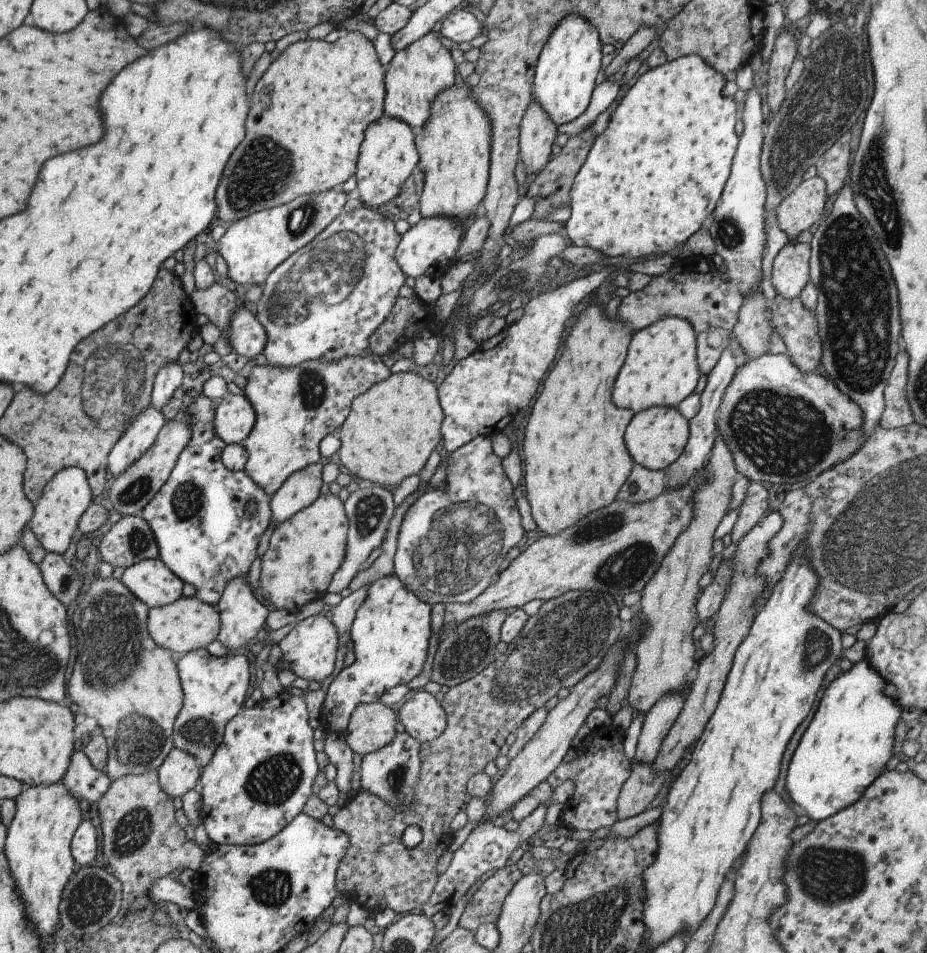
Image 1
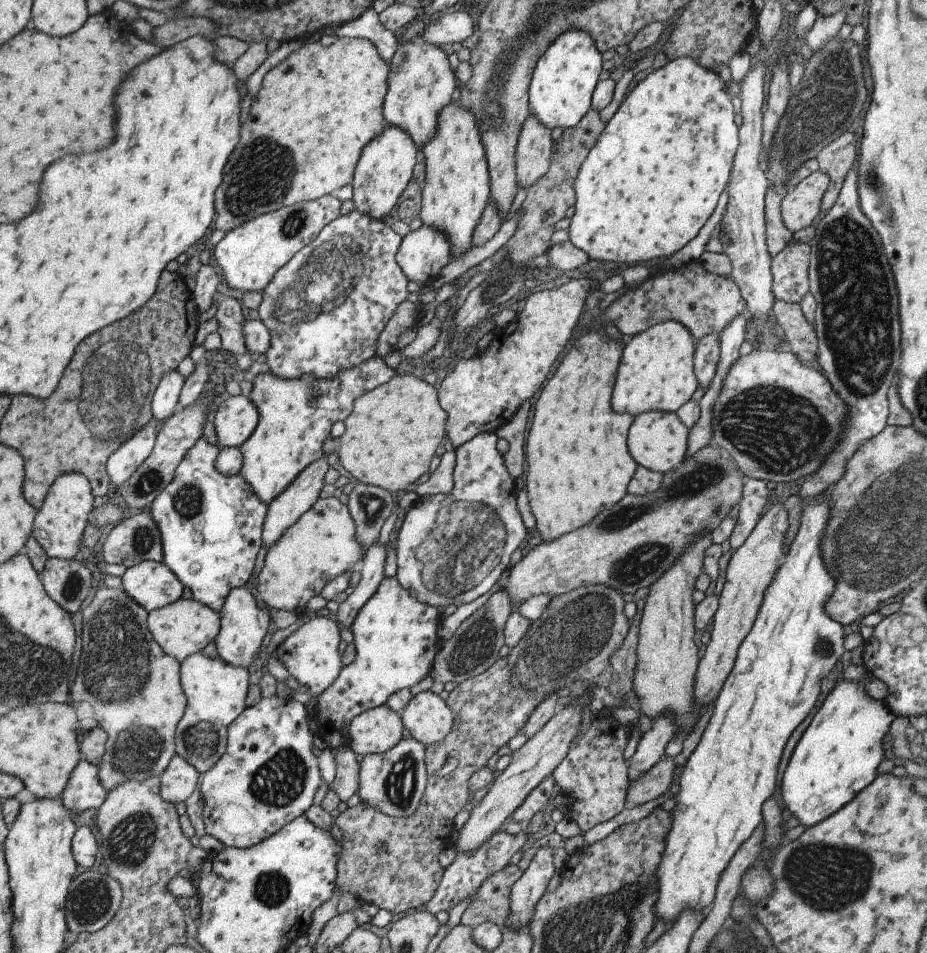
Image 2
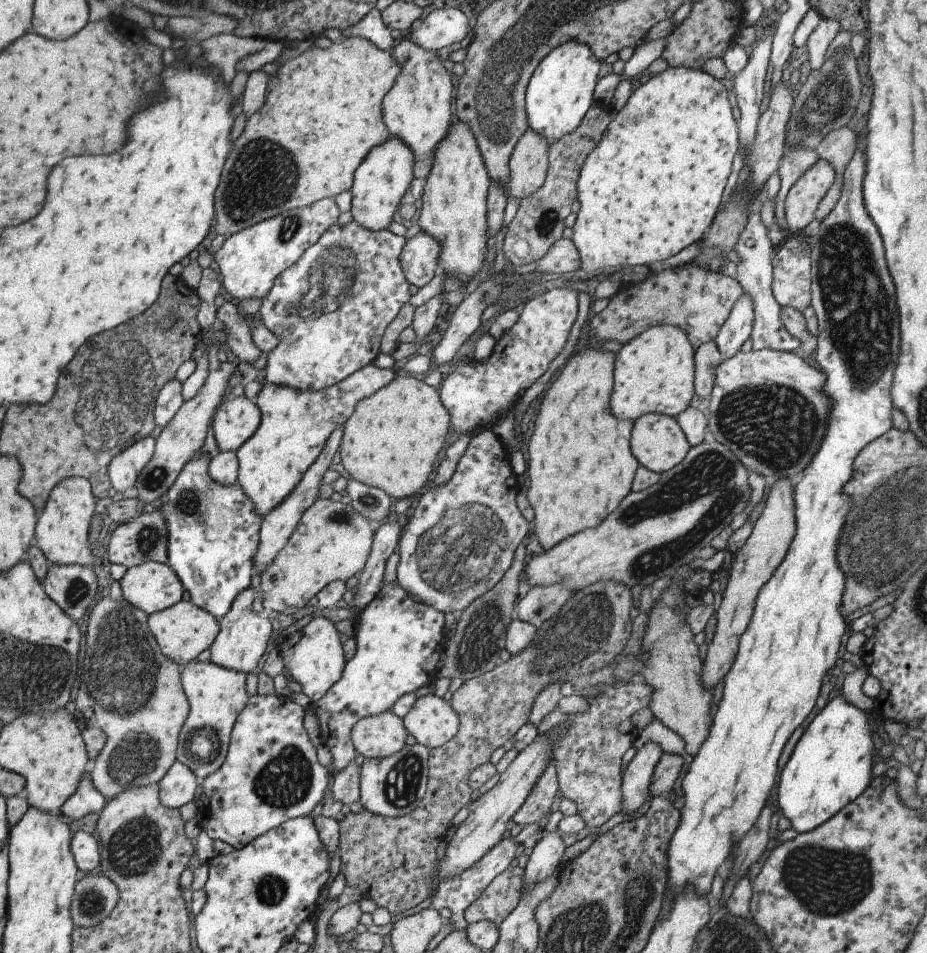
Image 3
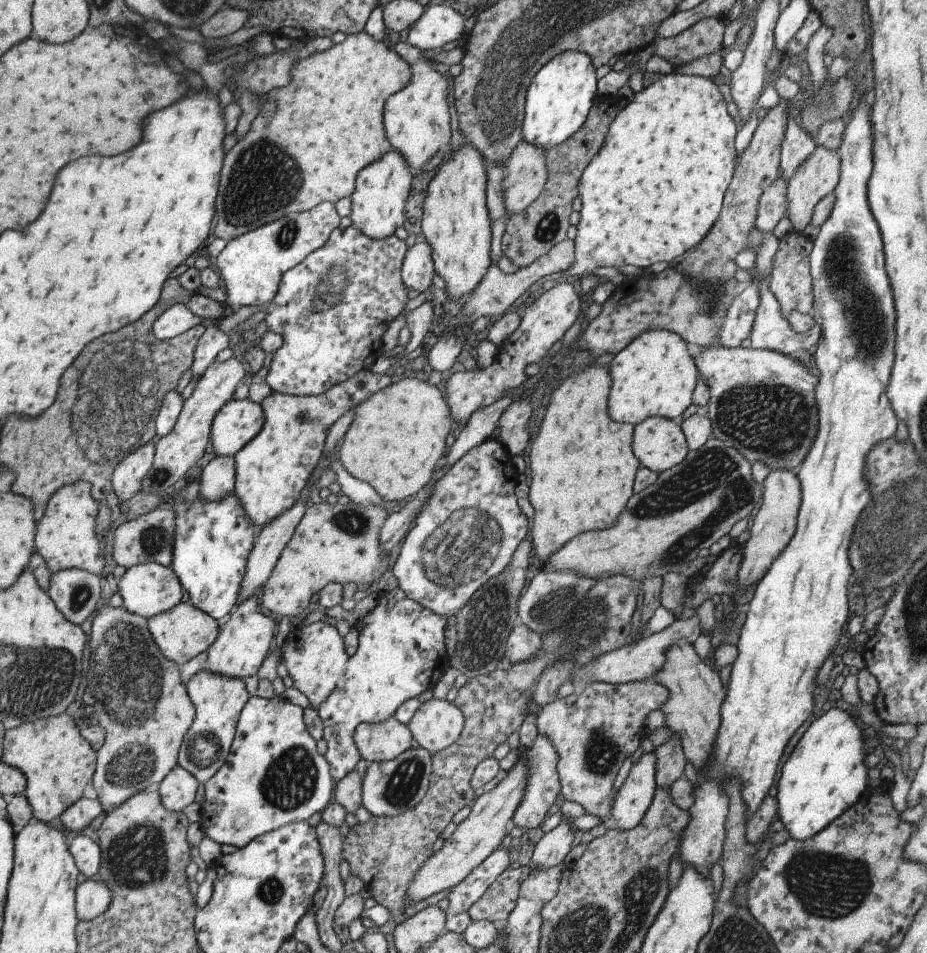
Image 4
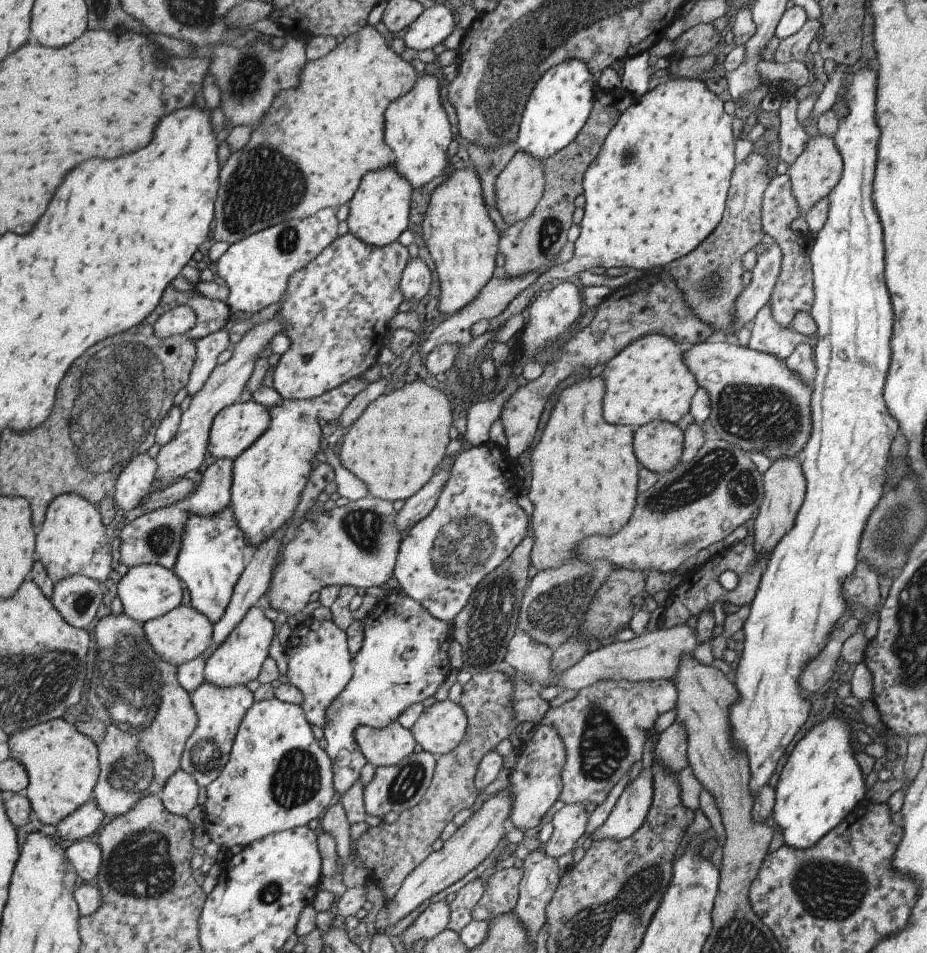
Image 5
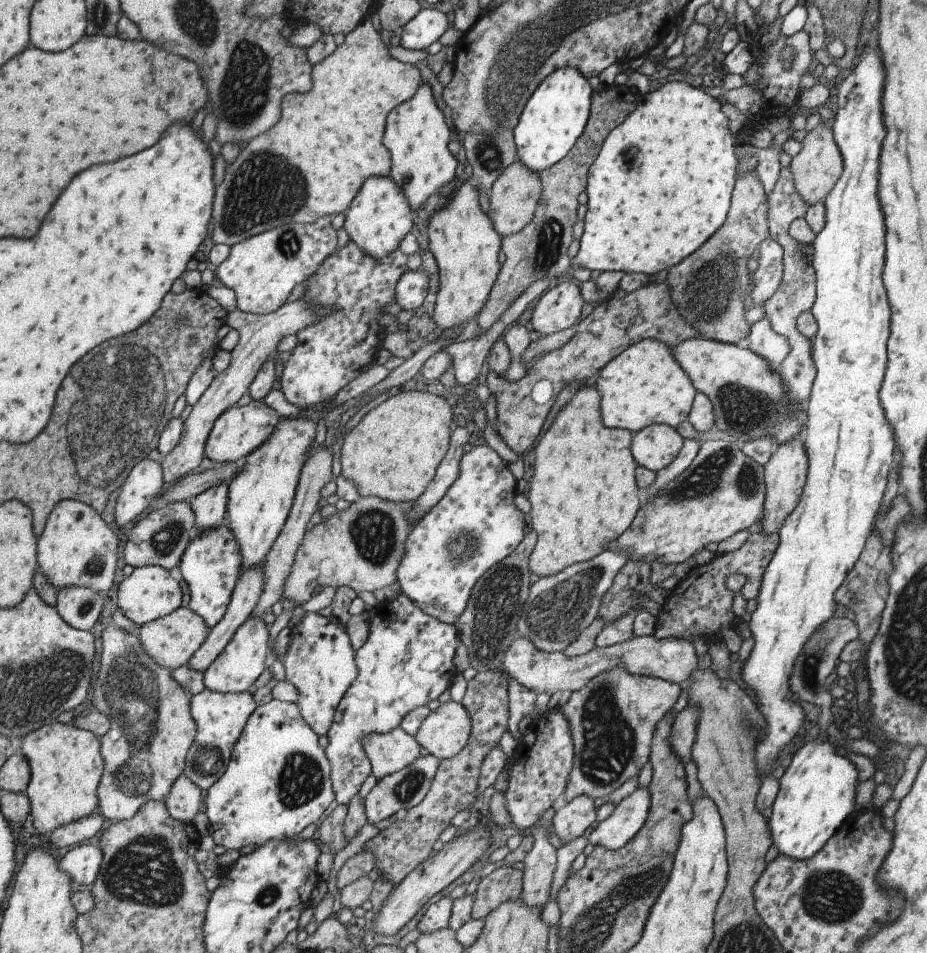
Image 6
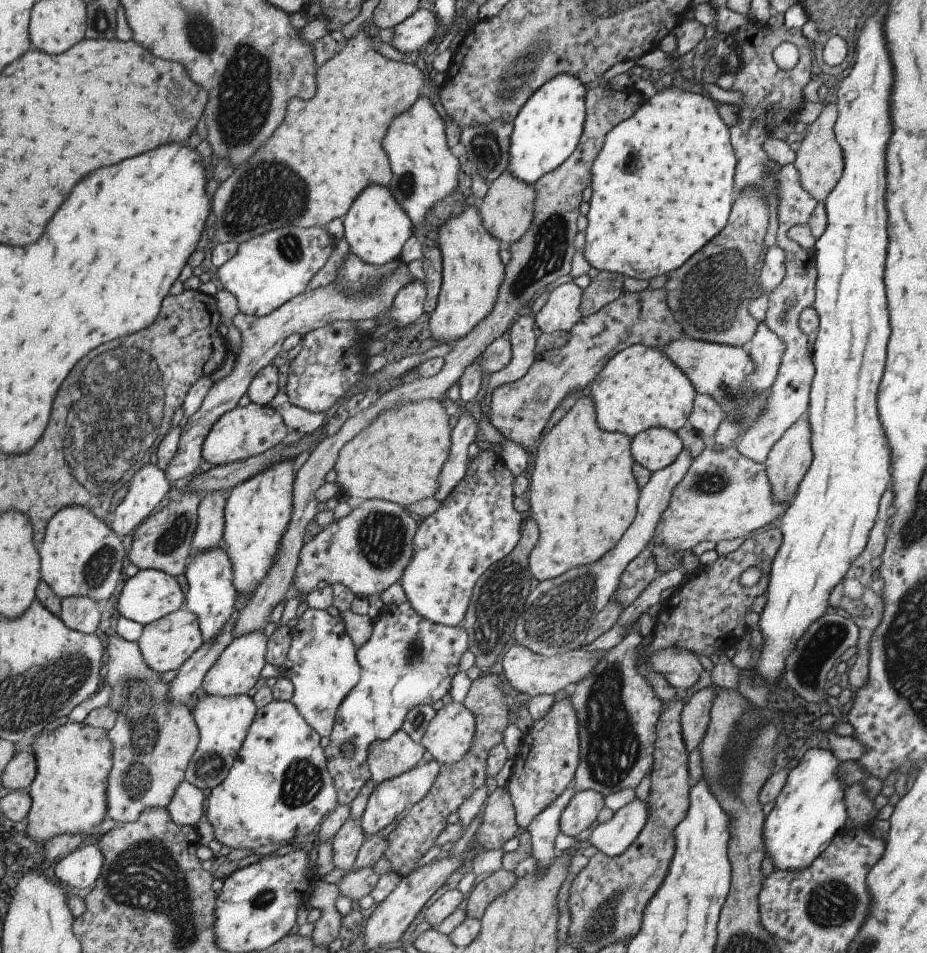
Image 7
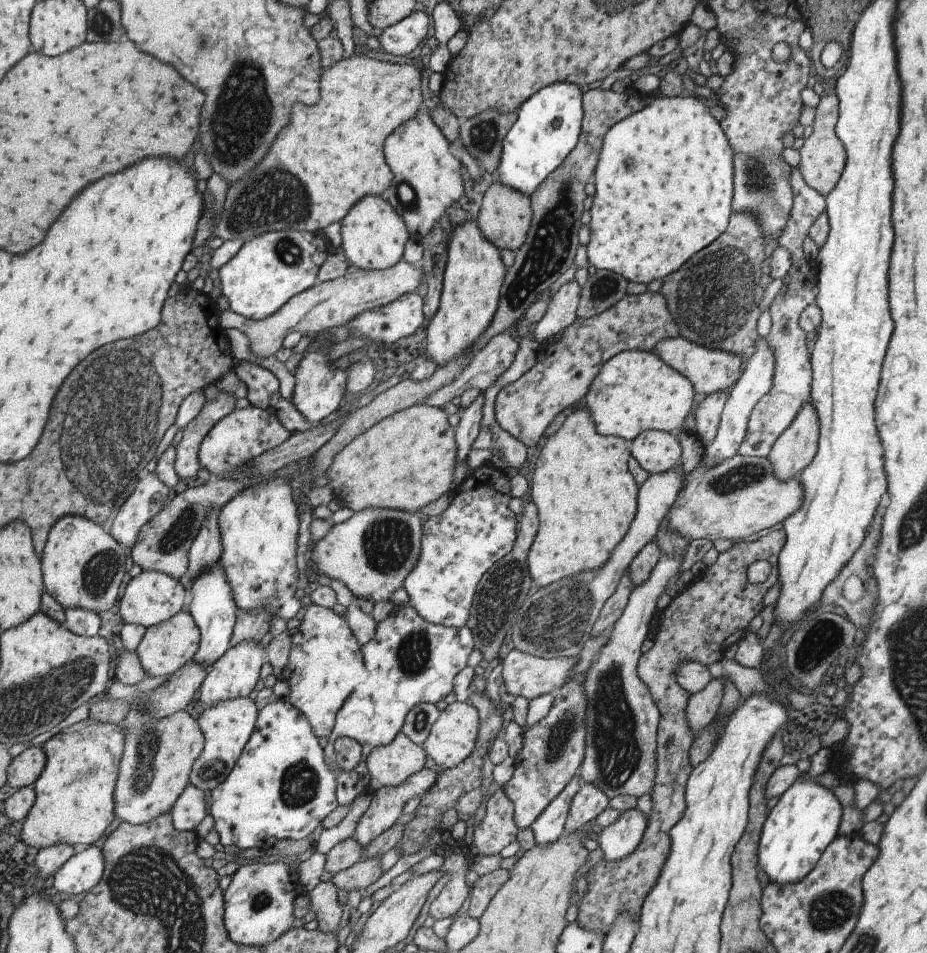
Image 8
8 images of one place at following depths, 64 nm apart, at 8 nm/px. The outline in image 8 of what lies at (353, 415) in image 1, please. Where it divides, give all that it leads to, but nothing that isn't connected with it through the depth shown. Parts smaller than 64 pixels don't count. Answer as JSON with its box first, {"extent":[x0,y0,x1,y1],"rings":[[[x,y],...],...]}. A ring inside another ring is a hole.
{"extent":[327,403,455,512],"rings":[[[418,403],[412,405],[407,409],[395,412],[392,416],[387,416],[377,422],[372,428],[364,431],[362,434],[353,438],[336,456],[333,460],[332,466],[329,467],[327,474],[330,477],[330,483],[328,487],[333,490],[334,499],[338,500],[341,507],[348,507],[352,510],[359,511],[362,509],[369,509],[370,507],[384,507],[387,509],[398,509],[402,511],[418,512],[422,506],[426,506],[429,502],[440,498],[442,494],[449,493],[453,484],[453,466],[455,465],[455,430],[454,427],[448,423],[448,415],[441,407],[433,407],[425,405],[424,403]]]}

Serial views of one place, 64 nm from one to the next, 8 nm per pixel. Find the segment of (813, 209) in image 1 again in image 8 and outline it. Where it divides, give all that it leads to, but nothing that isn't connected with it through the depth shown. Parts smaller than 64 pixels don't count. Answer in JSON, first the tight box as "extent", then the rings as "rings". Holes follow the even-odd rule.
{"extent":[799,94,847,198],"rings":[[[823,94],[820,97],[821,100],[817,106],[816,117],[812,124],[812,133],[807,139],[804,139],[804,144],[799,149],[802,160],[799,170],[805,184],[809,188],[816,190],[818,195],[826,198],[840,181],[845,168],[847,154],[835,131],[839,115],[838,97],[835,94]]]}

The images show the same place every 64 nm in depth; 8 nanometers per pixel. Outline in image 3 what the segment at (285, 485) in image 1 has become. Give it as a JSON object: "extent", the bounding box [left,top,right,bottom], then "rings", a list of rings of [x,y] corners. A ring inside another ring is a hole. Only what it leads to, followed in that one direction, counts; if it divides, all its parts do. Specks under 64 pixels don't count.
{"extent":[254,426,343,576],"rings":[[[337,426],[336,430],[330,434],[320,456],[306,470],[300,482],[294,487],[294,490],[275,509],[272,509],[270,513],[263,516],[261,529],[259,530],[259,549],[255,554],[254,561],[254,567],[261,570],[260,576],[268,569],[276,553],[282,550],[288,538],[291,537],[291,534],[294,532],[294,527],[300,522],[304,511],[307,511],[308,507],[312,506],[318,500],[318,490],[320,490],[320,486],[323,484],[323,476],[328,469],[333,467],[332,458],[334,458],[336,450],[339,449],[343,435],[343,426]]]}

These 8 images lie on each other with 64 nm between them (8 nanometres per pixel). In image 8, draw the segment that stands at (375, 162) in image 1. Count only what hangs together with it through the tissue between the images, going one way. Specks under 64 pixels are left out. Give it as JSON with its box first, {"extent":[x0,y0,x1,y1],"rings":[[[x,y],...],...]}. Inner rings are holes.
{"extent":[340,195,412,269],"rings":[[[364,195],[352,205],[340,222],[341,246],[354,269],[387,269],[402,259],[404,244],[412,238],[408,225],[396,214],[394,207],[382,197]]]}

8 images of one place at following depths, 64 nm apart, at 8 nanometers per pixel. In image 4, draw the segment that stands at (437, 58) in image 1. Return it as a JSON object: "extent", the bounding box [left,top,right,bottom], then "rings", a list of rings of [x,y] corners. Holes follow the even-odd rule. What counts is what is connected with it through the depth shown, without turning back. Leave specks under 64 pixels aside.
{"extent":[383,41,450,176],"rings":[[[400,41],[392,46],[411,66],[411,77],[404,88],[388,97],[384,103],[383,123],[386,136],[394,150],[400,151],[408,161],[413,176],[419,175],[420,167],[450,142],[450,106],[448,105],[448,80],[432,67],[433,60],[424,51],[412,46],[408,41]]]}

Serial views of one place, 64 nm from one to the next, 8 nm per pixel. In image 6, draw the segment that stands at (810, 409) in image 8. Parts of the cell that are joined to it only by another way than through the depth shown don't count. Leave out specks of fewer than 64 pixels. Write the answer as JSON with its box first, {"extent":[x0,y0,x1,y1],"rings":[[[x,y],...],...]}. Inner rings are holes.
{"extent":[761,435,809,535],"rings":[[[797,435],[790,442],[780,445],[773,451],[772,456],[764,467],[766,496],[763,517],[761,518],[762,532],[765,535],[779,531],[785,518],[796,508],[807,481],[807,466],[809,463],[807,452],[803,448],[804,436]]]}

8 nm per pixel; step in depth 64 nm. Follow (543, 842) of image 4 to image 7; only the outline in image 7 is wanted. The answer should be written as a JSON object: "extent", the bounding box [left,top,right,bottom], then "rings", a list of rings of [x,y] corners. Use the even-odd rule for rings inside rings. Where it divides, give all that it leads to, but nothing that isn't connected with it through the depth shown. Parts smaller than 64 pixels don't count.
{"extent":[560,790,605,837],"rings":[[[594,790],[576,793],[560,816],[560,833],[578,837],[591,827],[605,808],[604,796]]]}

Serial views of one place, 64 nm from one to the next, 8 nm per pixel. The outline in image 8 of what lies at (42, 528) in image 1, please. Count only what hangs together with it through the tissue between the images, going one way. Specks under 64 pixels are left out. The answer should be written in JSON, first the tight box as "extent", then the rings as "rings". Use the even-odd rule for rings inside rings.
{"extent":[40,515,133,613],"rings":[[[66,515],[51,526],[40,554],[45,590],[66,609],[95,613],[112,608],[118,588],[133,565],[131,550],[120,544],[102,525],[88,517]]]}

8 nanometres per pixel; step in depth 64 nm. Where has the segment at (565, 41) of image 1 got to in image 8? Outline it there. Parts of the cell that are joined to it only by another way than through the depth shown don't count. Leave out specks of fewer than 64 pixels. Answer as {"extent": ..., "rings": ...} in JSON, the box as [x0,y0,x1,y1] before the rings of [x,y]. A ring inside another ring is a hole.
{"extent":[497,81,583,197],"rings":[[[556,81],[545,86],[534,96],[531,96],[523,105],[516,110],[517,117],[512,128],[503,138],[503,150],[501,161],[498,163],[497,172],[500,178],[498,181],[508,185],[510,189],[519,190],[529,197],[539,184],[557,167],[564,162],[564,159],[572,152],[572,149],[579,141],[579,134],[583,123],[583,93],[577,84],[566,81]]]}

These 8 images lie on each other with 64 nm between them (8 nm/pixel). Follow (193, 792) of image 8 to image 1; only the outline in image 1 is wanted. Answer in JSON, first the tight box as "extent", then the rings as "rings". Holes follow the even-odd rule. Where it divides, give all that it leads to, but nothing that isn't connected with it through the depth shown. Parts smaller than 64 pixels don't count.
{"extent":[157,747,201,798],"rings":[[[174,747],[157,770],[160,786],[170,798],[181,797],[198,788],[201,769],[196,757],[180,747]]]}

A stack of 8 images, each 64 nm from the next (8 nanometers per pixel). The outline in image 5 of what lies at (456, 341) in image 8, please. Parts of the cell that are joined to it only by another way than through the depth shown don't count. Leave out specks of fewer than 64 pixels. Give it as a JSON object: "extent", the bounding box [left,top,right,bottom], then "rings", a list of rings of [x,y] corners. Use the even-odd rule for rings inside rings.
{"extent":[421,166,499,315],"rings":[[[472,166],[462,169],[454,169],[448,172],[448,176],[442,181],[440,180],[437,187],[433,188],[427,211],[421,224],[421,232],[425,240],[425,246],[429,250],[432,260],[435,264],[435,273],[439,276],[439,285],[441,293],[438,312],[446,315],[459,313],[476,295],[484,285],[491,280],[495,274],[496,254],[499,250],[498,229],[488,215],[485,200],[483,197],[483,186],[479,172]]]}

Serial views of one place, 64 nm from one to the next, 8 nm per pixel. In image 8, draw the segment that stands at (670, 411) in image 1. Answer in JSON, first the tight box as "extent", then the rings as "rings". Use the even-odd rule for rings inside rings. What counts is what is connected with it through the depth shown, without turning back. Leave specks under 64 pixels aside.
{"extent":[631,429,682,475],"rings":[[[652,429],[631,442],[631,456],[651,475],[666,472],[681,462],[682,447],[676,434]]]}

